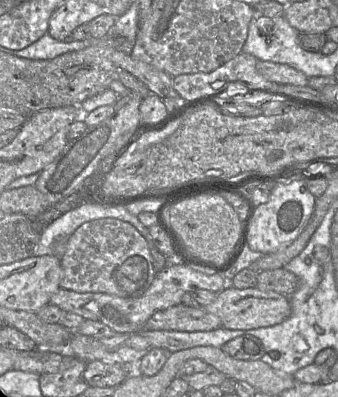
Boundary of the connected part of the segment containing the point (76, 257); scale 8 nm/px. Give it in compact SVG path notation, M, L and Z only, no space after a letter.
M115 218L96 219L78 227L67 238L60 262L60 289L78 293L139 297L150 287L156 275L147 241L132 224Z

